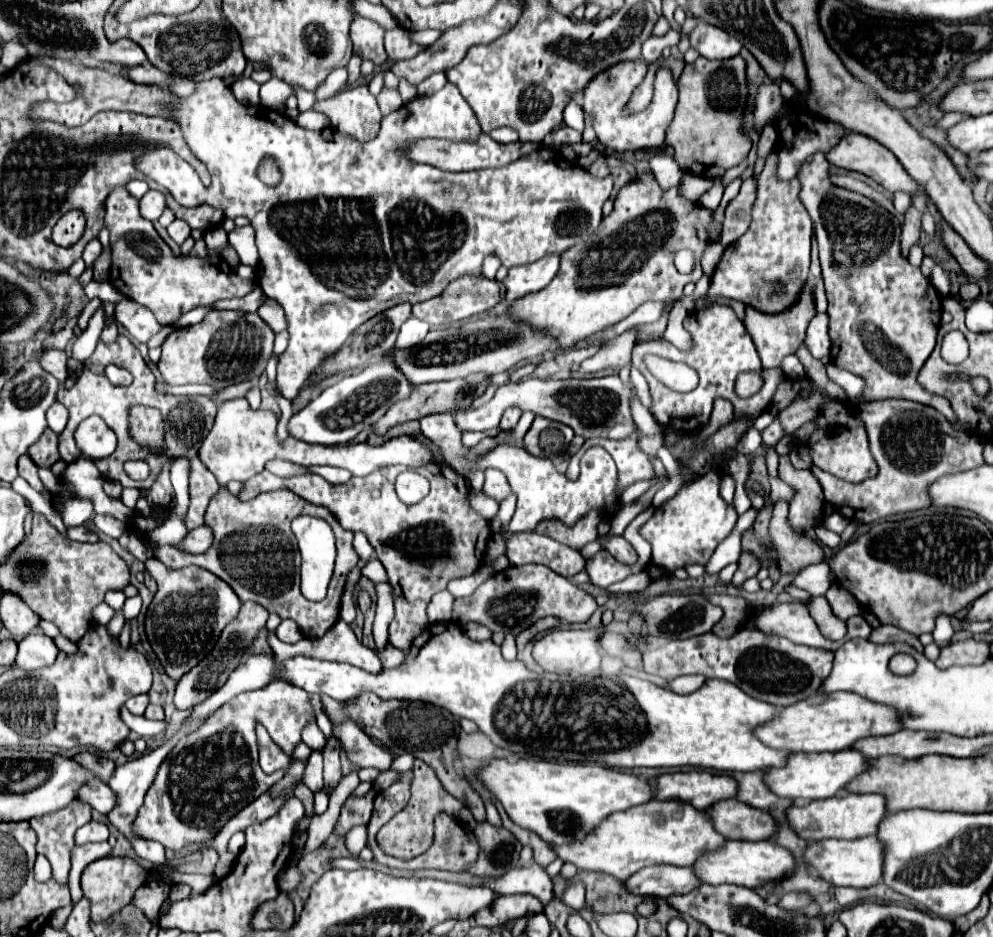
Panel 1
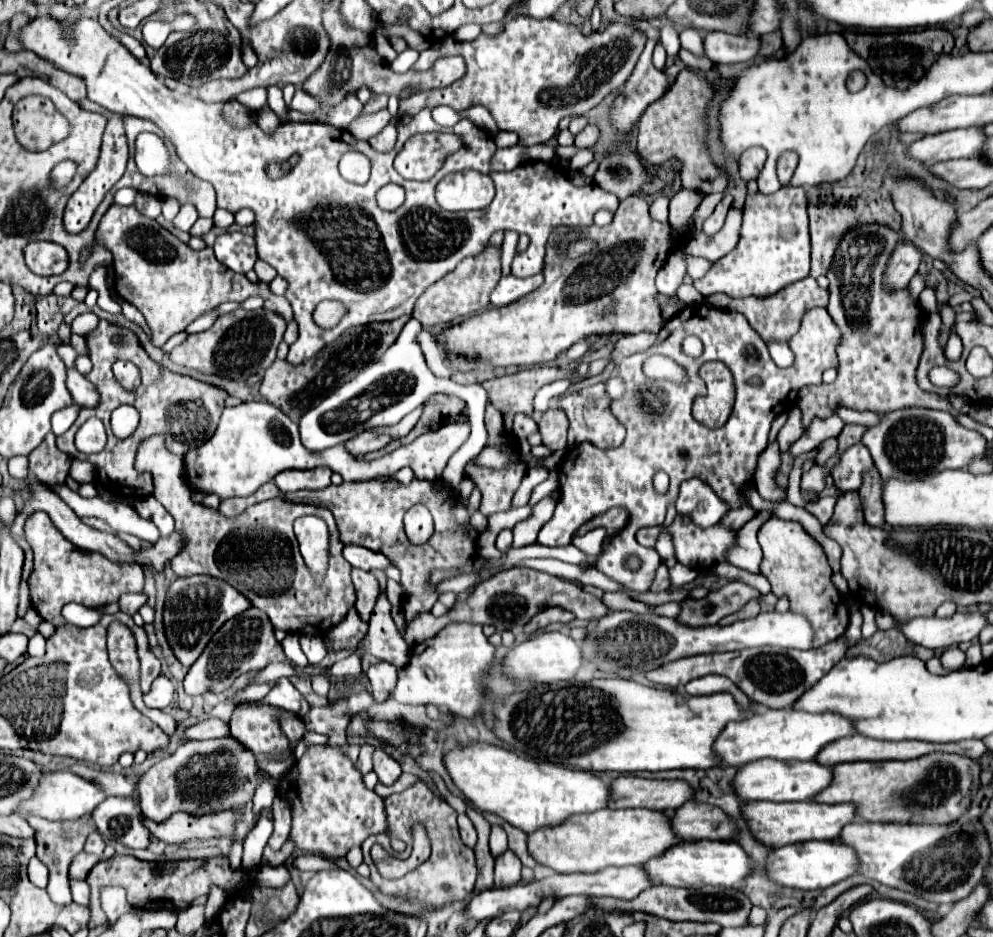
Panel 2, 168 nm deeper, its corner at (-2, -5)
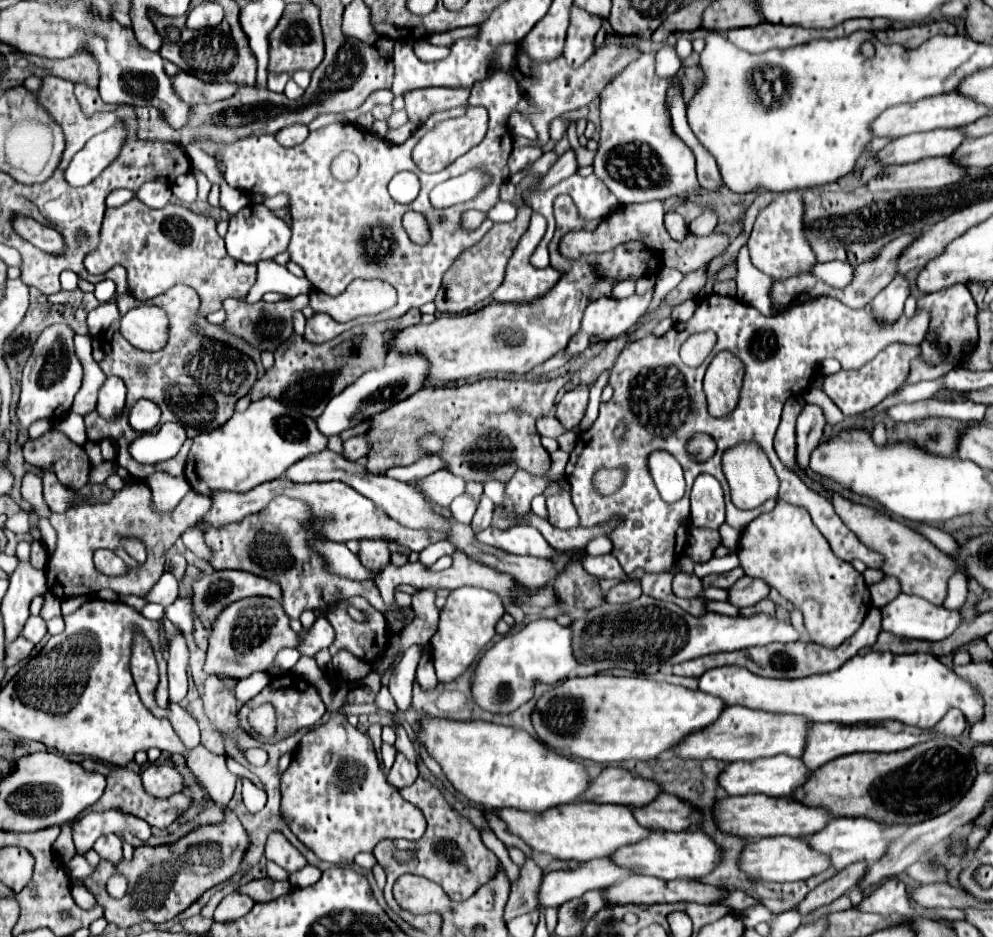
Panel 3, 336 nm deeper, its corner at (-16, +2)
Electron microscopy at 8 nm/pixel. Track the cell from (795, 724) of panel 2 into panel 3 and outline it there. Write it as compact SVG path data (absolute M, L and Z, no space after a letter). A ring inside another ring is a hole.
M726 707L724 713L720 713L720 717L716 719L716 723L700 729L700 733L690 733L688 737L684 737L684 741L680 745L676 745L676 749L672 751L676 757L680 759L720 759L724 763L732 763L732 761L756 761L760 757L774 757L774 755L790 755L790 757L800 757L804 751L804 743L806 743L806 725L810 721L804 717L796 717L796 715L778 715L778 713L768 713L768 711L752 711L748 707Z

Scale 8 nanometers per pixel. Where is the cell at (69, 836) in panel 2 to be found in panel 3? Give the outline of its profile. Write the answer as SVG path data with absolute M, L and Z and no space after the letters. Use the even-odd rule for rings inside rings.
M76 883L76 885L72 887L72 897L74 897L74 901L76 901L82 909L92 909L92 907L96 905L96 899L92 897L92 893L90 893L84 885L80 885L80 883Z

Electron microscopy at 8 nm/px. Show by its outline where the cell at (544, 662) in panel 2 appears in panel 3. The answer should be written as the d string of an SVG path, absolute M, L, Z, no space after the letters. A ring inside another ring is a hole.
M536 619L512 635L504 635L480 657L470 685L472 699L482 711L506 715L534 697L536 681L554 685L566 679L576 665L578 661L572 655L572 631L558 625L554 619Z

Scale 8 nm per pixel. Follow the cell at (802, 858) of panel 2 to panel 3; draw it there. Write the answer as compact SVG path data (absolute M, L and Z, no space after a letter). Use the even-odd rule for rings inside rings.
M768 837L768 839L758 839L758 841L746 841L746 845L740 853L740 859L738 859L738 867L740 867L740 871L748 873L748 877L752 877L752 879L786 883L786 881L802 881L802 879L822 873L824 869L830 867L830 859L828 859L828 855L808 847L808 843L804 839Z

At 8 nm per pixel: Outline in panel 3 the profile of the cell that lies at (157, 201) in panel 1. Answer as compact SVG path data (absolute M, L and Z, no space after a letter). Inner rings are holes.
M152 181L152 183L144 183L142 189L136 193L136 197L140 201L144 201L148 207L160 209L160 207L170 203L172 191L170 191L170 185L160 183L160 181Z

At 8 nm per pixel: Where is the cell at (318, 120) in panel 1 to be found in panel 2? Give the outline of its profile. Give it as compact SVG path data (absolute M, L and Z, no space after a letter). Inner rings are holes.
M350 94L334 108L326 110L326 124L336 128L348 128L348 124L360 114L360 110L362 110L362 102L356 98L356 94Z

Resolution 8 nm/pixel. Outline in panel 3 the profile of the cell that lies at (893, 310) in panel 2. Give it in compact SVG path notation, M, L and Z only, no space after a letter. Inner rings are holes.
M892 343L886 349L882 349L870 363L866 363L864 367L856 369L856 371L838 371L834 375L828 375L824 379L822 389L826 391L826 395L838 405L838 409L844 415L858 415L866 409L876 407L886 395L894 393L900 383L908 377L908 365L910 359L916 357L920 353L918 345L904 345L904 343Z

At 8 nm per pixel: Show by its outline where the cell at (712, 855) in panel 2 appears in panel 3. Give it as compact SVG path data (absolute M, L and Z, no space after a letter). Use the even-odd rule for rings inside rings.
M652 831L644 841L636 845L624 845L620 853L612 853L612 861L620 861L620 865L628 865L632 873L652 875L658 879L698 879L708 875L720 863L720 849L716 843L700 833L700 831Z

